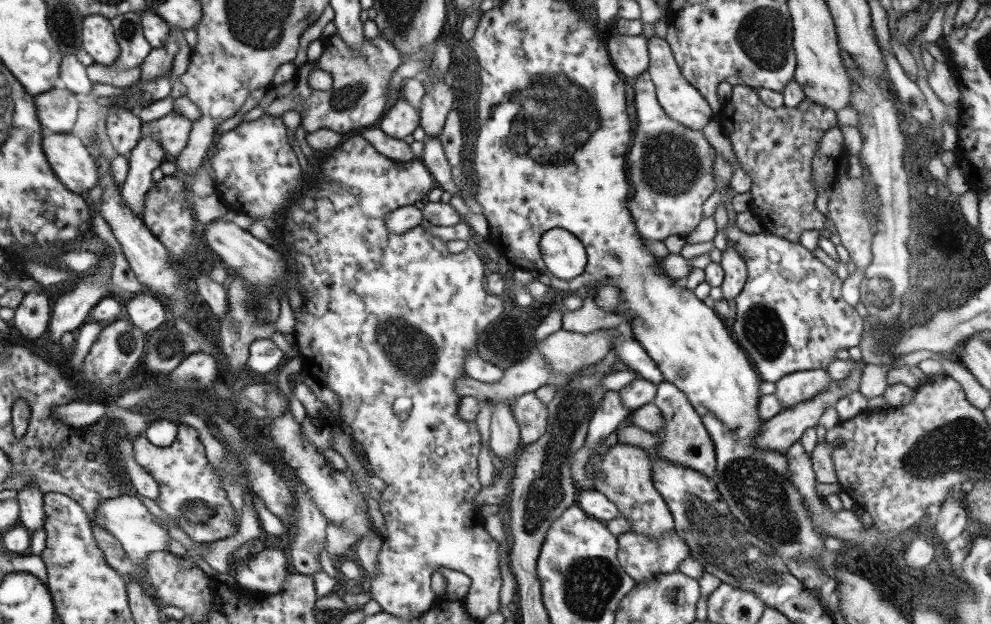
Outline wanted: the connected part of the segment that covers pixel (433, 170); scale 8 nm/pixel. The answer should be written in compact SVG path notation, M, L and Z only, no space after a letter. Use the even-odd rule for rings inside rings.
M426 138L423 143L424 150L418 159L433 177L435 185L451 195L457 193L458 189L451 180L451 166L447 162L437 138Z

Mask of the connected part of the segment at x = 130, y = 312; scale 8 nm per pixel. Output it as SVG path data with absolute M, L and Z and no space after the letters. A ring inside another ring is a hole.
M137 293L123 304L124 316L146 335L165 320L164 302L150 293Z

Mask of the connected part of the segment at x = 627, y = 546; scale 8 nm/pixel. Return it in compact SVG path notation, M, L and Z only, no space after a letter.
M673 529L661 538L647 538L643 534L635 534L631 531L617 534L616 538L618 542L616 560L623 573L634 584L640 584L642 580L649 580L660 575L669 575L676 572L679 562L688 558L689 554L687 544L683 542L683 538L679 538L675 534Z

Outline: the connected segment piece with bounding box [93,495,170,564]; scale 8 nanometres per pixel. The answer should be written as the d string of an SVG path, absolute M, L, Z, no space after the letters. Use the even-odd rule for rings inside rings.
M121 495L117 498L107 498L95 508L95 518L93 521L103 527L105 531L113 535L121 545L126 556L134 563L145 561L150 552L168 551L166 547L169 544L169 535L159 525L159 522L153 518L153 514L147 510L147 507L134 496Z

